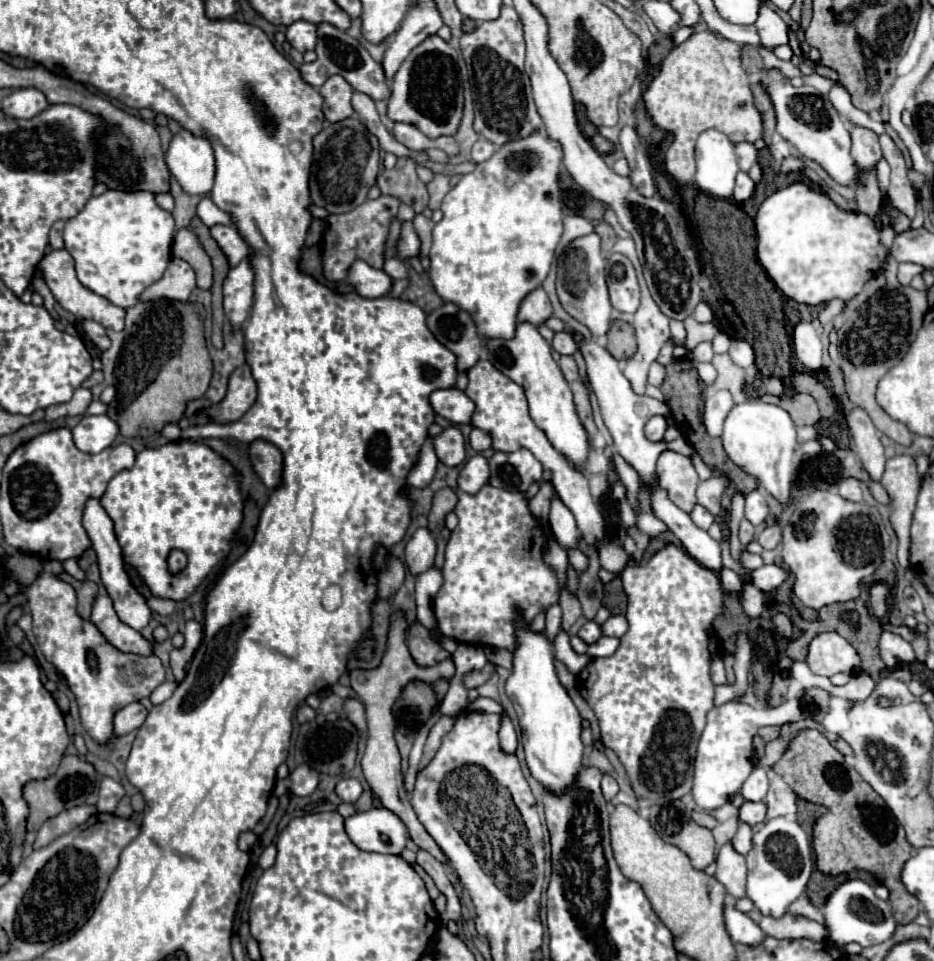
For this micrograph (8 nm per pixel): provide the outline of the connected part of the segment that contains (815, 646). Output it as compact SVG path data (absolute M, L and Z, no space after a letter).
M819 633L809 643L809 653L805 663L817 675L835 675L835 673L853 673L861 659L853 645L837 633Z

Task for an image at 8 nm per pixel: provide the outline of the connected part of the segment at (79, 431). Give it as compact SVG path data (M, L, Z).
M85 415L73 429L73 441L83 453L99 453L115 441L117 433L117 423L107 415Z

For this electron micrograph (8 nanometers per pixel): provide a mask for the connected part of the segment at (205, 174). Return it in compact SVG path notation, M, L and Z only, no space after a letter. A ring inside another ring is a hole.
M181 129L173 135L165 155L171 175L189 195L209 195L215 181L215 159L207 139L193 137Z

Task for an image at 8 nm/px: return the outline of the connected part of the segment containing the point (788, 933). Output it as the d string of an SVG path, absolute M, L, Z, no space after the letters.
M757 909L747 913L767 935L777 937L777 939L813 939L813 941L827 941L829 933L825 925L811 921L801 915L791 915L785 913L785 917L765 917L763 913L757 913Z

